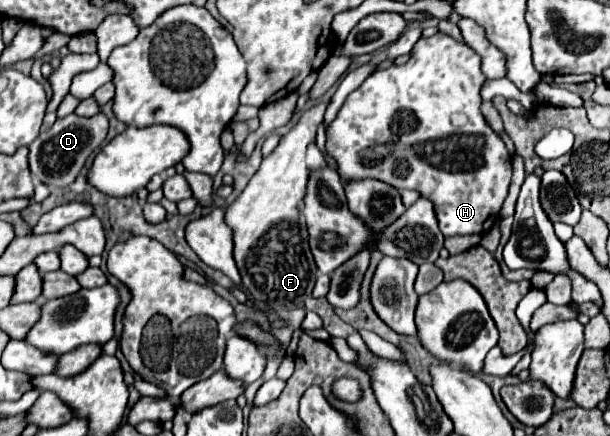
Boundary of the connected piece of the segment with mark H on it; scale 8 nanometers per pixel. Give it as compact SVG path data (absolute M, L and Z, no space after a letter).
M444 33L418 39L408 63L374 71L340 107L336 119L326 127L326 153L338 163L342 183L378 179L394 189L414 189L432 201L440 231L448 235L488 233L496 223L512 179L512 157L484 115L480 113L480 87L486 77L480 71L480 57Z

